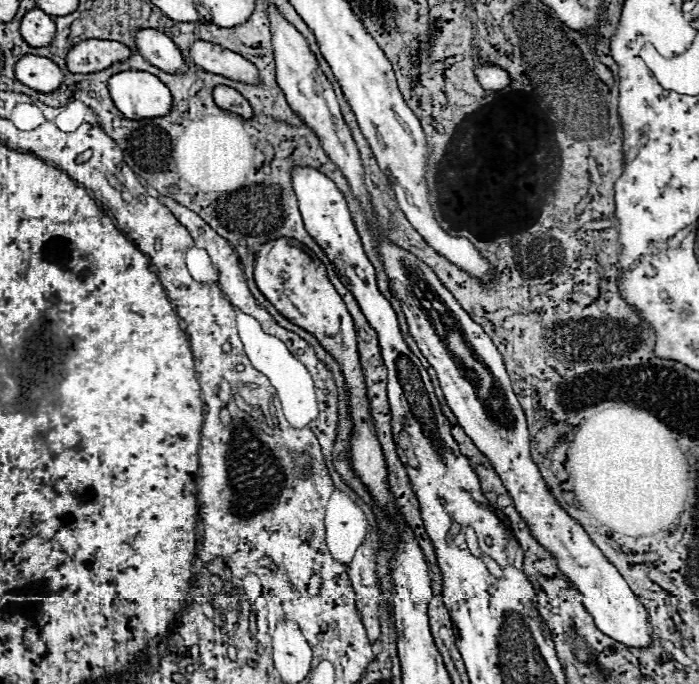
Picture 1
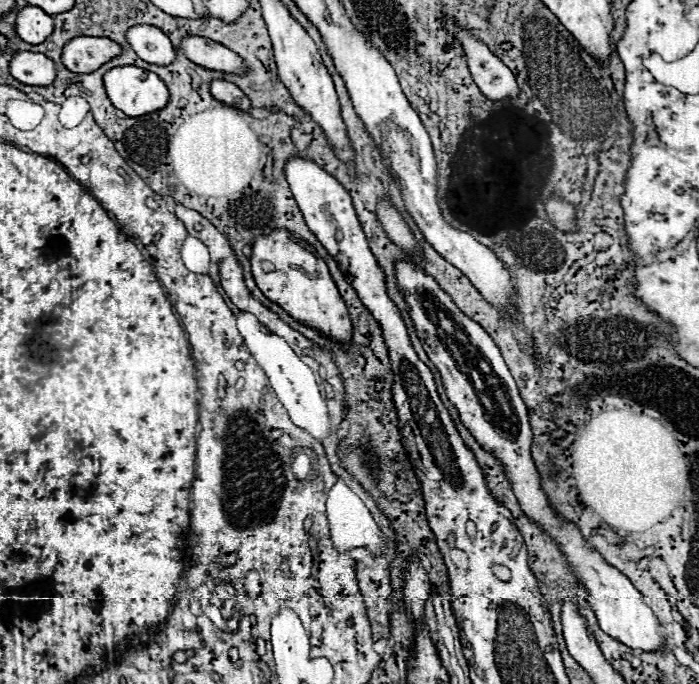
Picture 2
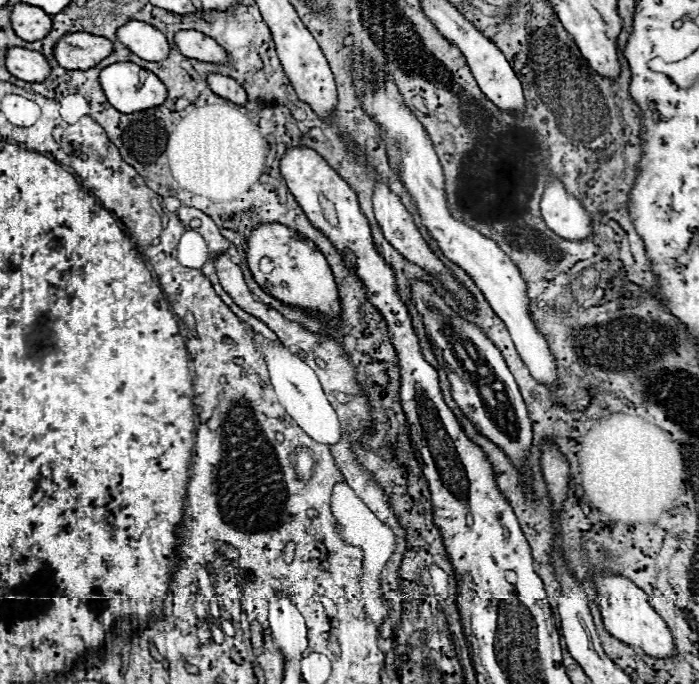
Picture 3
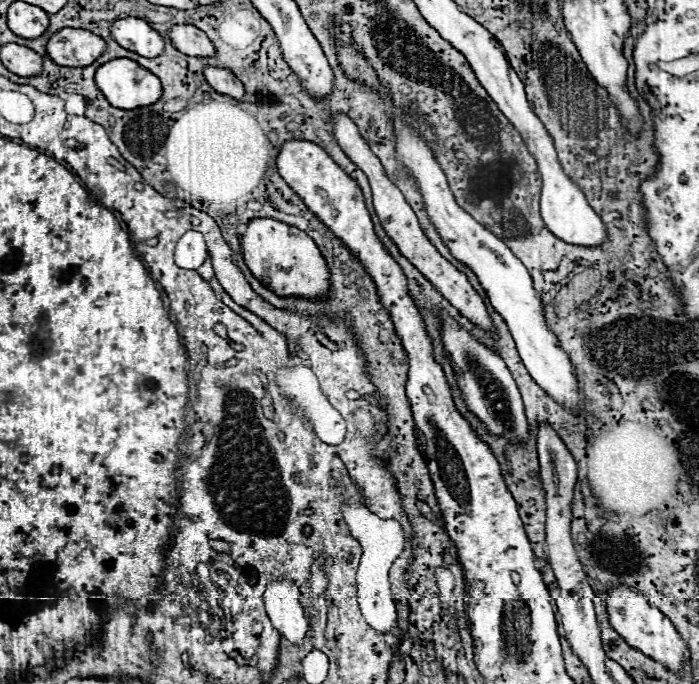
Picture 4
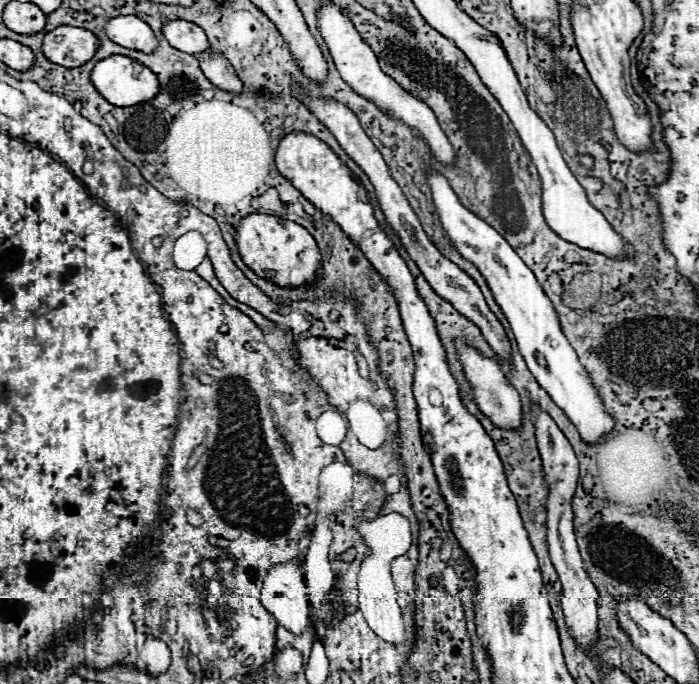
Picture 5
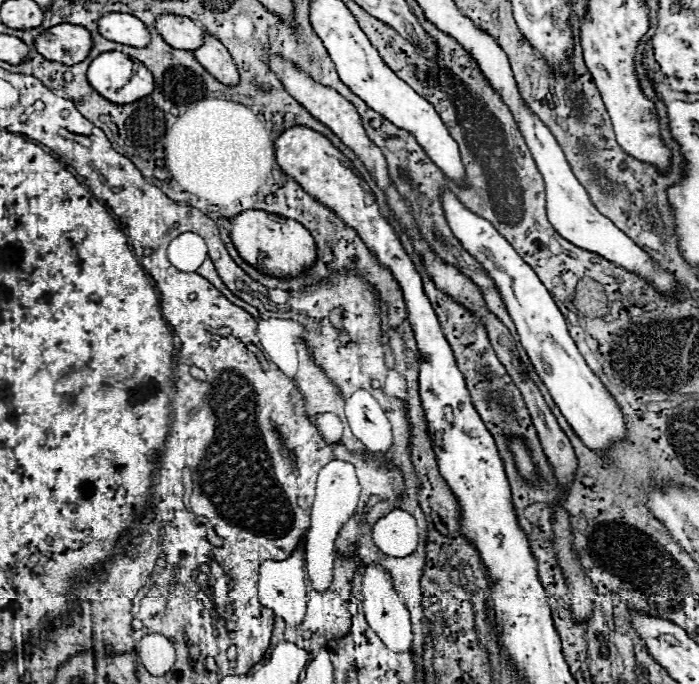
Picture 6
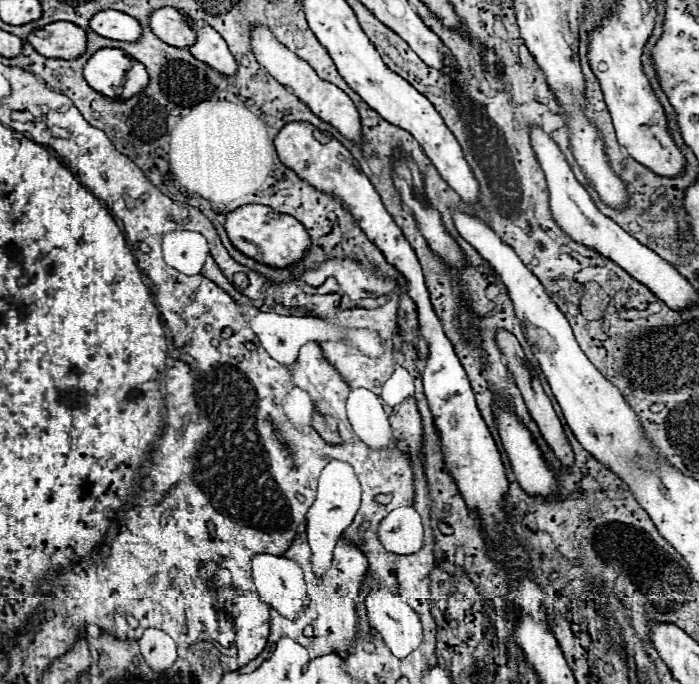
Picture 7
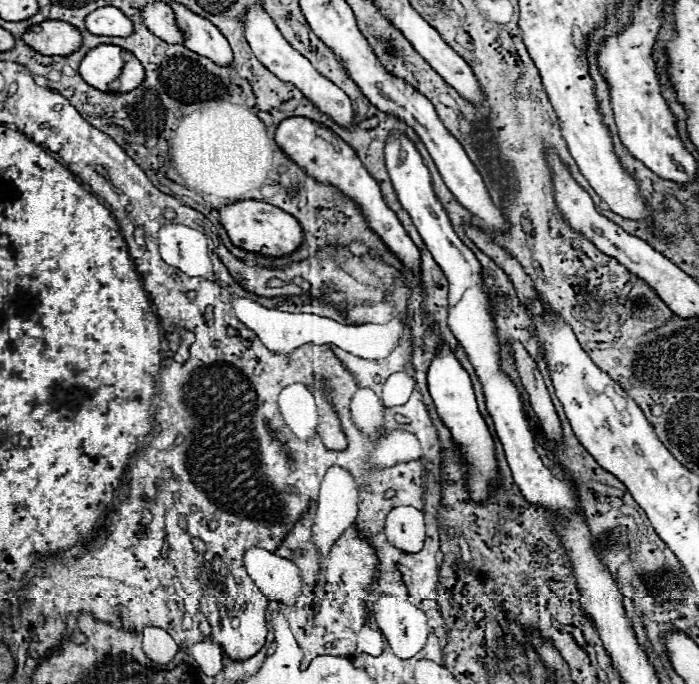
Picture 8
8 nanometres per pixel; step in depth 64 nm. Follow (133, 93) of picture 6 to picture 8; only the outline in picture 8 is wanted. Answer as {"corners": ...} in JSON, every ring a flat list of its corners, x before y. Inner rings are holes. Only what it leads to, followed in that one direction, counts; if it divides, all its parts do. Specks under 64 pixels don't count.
{"corners":[[100,44,80,60,80,76,102,92,130,92,144,80,144,68,120,46]]}

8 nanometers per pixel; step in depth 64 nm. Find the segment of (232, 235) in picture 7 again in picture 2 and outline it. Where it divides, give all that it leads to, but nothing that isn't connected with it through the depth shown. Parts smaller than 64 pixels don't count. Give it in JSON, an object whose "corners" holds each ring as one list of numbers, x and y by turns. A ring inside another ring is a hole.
{"corners":[[272,230,270,234,258,236,252,242,252,274,258,288,264,292,266,298,280,304,292,318,318,328,322,334,330,336,336,342,348,342,352,338,352,324,348,318,346,304,330,276,326,262,316,256,316,252,300,242,288,230],[270,260,274,264,272,274,262,272,262,262]]}

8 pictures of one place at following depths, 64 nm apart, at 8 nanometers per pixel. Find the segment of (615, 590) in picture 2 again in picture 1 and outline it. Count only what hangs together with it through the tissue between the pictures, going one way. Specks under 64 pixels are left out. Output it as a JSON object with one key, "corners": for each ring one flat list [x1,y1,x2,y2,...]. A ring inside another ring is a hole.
{"corners":[[380,242,380,254,392,284,392,294,402,302,408,330,436,370,448,406,464,432,492,462,534,538,554,554,560,570,580,590,586,610,606,636,630,648,648,648,654,642,654,628,644,604,630,590,622,574,604,558,600,548,592,544,584,528,576,524,548,492,530,456,530,432,524,410,490,336,460,308,460,304,456,304,456,298,442,286,438,276,414,254,390,242]]}

